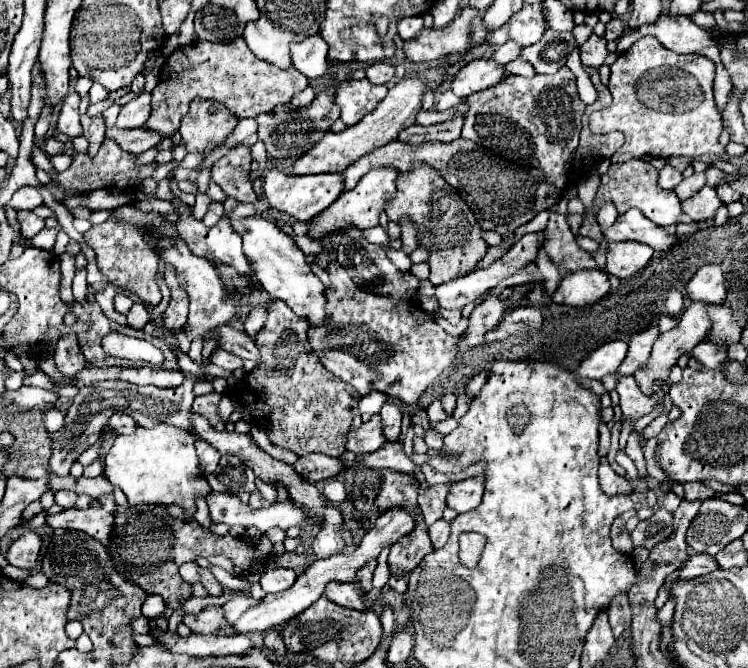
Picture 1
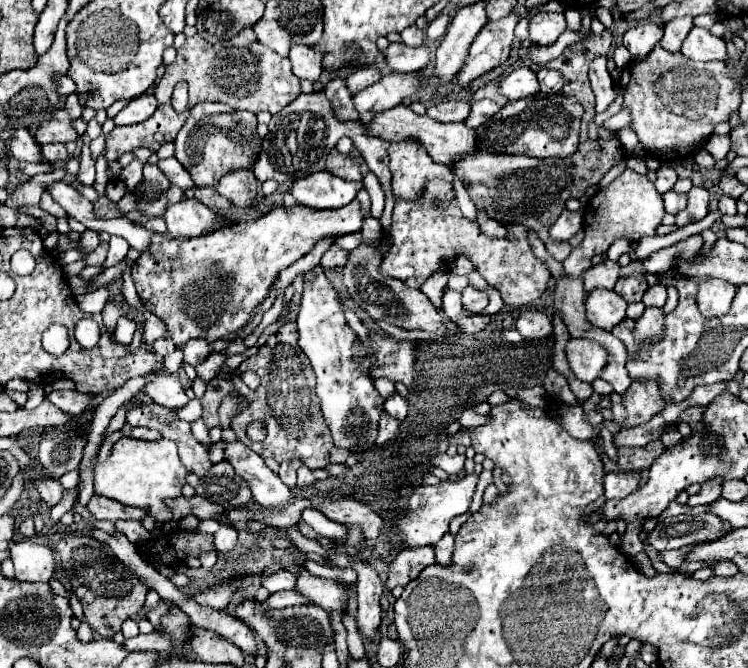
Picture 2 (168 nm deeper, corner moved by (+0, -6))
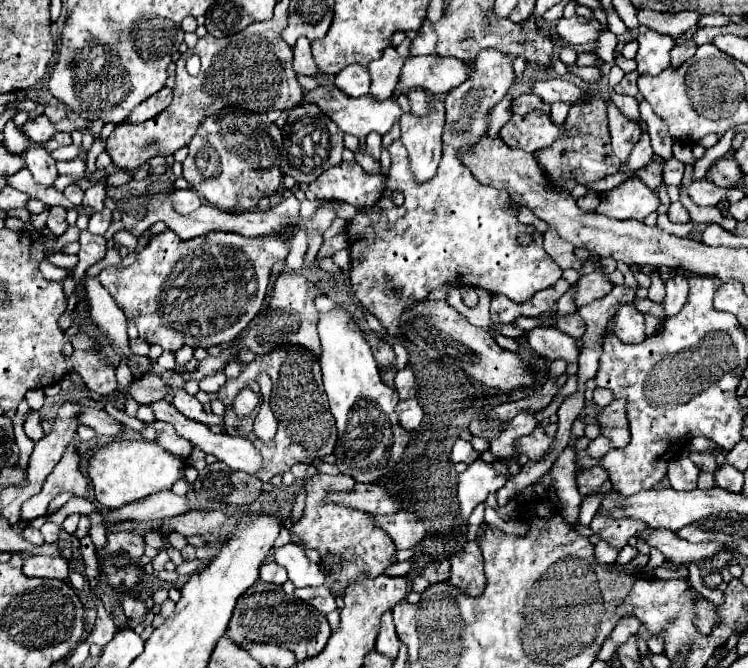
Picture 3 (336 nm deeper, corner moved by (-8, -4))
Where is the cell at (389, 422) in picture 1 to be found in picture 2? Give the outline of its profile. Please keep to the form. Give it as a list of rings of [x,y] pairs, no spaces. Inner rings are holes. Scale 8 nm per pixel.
[[[395,391],[383,405],[383,411],[389,413],[393,419],[403,421],[407,417],[407,403],[401,399],[401,395]]]

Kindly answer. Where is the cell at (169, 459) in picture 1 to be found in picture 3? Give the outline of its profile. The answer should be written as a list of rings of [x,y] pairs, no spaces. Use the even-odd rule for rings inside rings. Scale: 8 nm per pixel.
[[[117,439],[95,451],[89,459],[89,477],[93,483],[95,499],[101,507],[117,509],[125,503],[143,499],[161,489],[171,489],[171,485],[183,477],[183,459],[163,451],[157,443],[149,441],[127,441]]]

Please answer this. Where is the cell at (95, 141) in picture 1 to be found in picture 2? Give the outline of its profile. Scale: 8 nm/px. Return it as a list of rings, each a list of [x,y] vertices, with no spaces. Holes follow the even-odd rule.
[[[83,135],[81,141],[83,141],[83,153],[79,155],[81,171],[77,173],[77,179],[79,179],[83,185],[93,185],[93,181],[95,181],[95,159],[93,159],[91,149],[89,149],[91,139],[89,139],[87,135]]]

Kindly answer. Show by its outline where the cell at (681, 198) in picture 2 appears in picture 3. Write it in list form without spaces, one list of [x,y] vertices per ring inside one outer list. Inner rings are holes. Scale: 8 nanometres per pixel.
[[[677,201],[677,203],[671,203],[667,215],[669,215],[669,221],[671,221],[671,223],[689,223],[689,221],[691,221],[687,209],[685,209],[679,201]]]

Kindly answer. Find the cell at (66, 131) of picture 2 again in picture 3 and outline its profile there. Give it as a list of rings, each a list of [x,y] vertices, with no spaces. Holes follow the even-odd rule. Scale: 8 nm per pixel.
[[[39,115],[39,117],[31,119],[31,121],[27,121],[21,127],[21,133],[27,135],[31,141],[45,143],[45,141],[49,141],[55,135],[55,127],[53,127],[53,123],[45,115]]]

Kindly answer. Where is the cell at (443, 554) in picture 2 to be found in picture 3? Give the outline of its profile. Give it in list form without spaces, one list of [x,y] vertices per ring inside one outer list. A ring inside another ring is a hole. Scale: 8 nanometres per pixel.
[[[477,541],[465,545],[457,557],[451,559],[451,587],[467,593],[471,597],[479,597],[485,589],[485,573],[483,573],[483,555]]]

